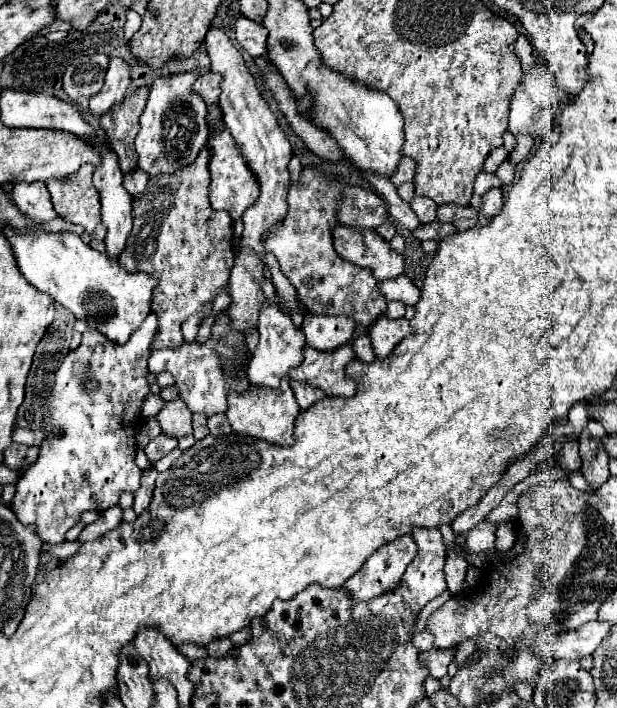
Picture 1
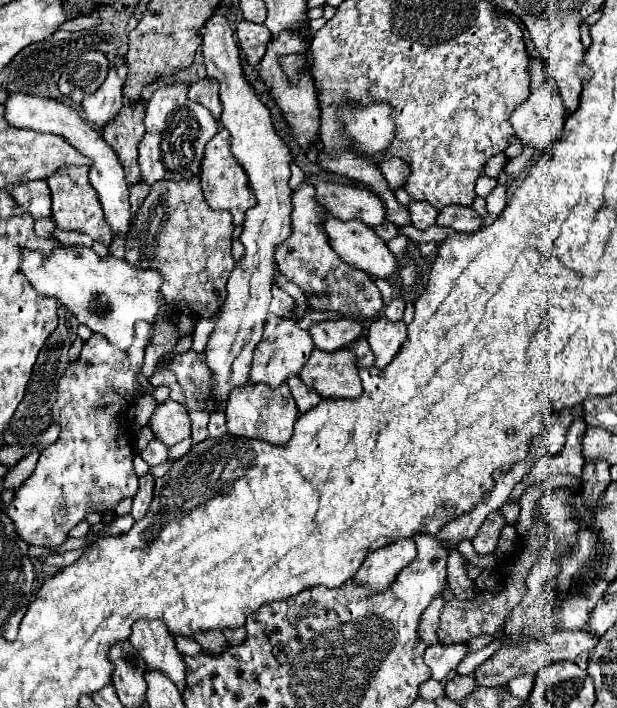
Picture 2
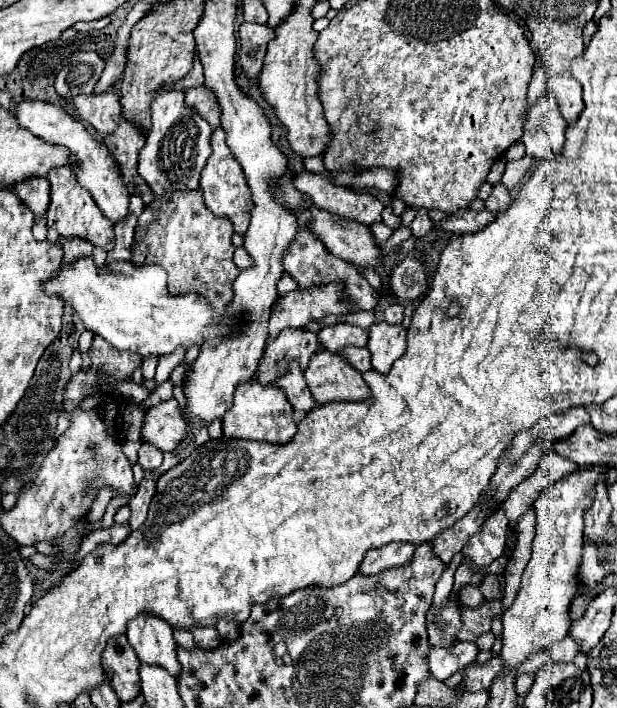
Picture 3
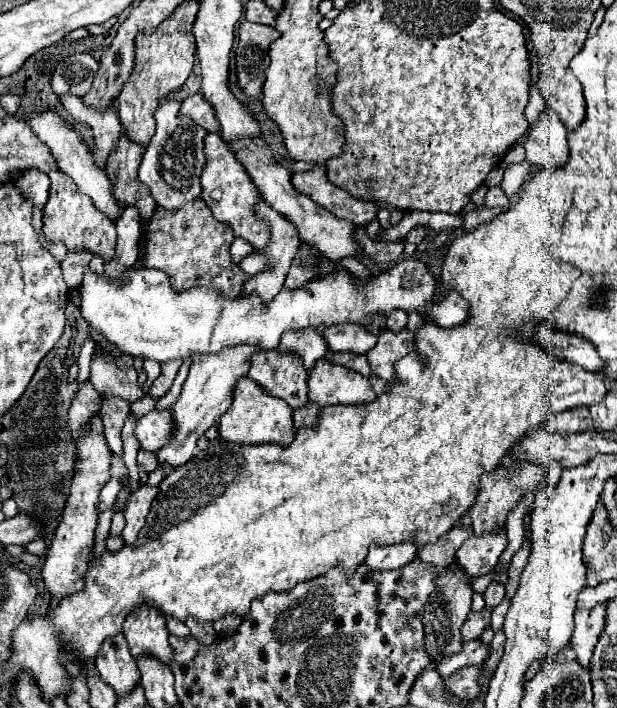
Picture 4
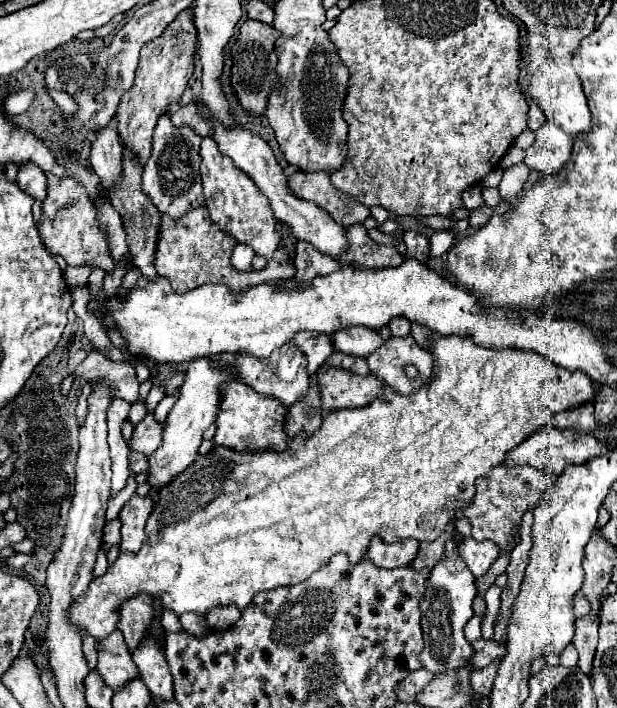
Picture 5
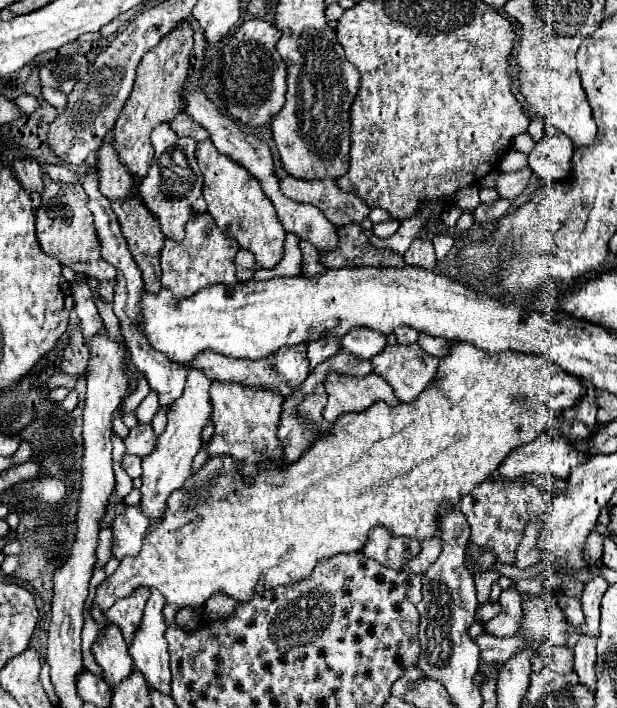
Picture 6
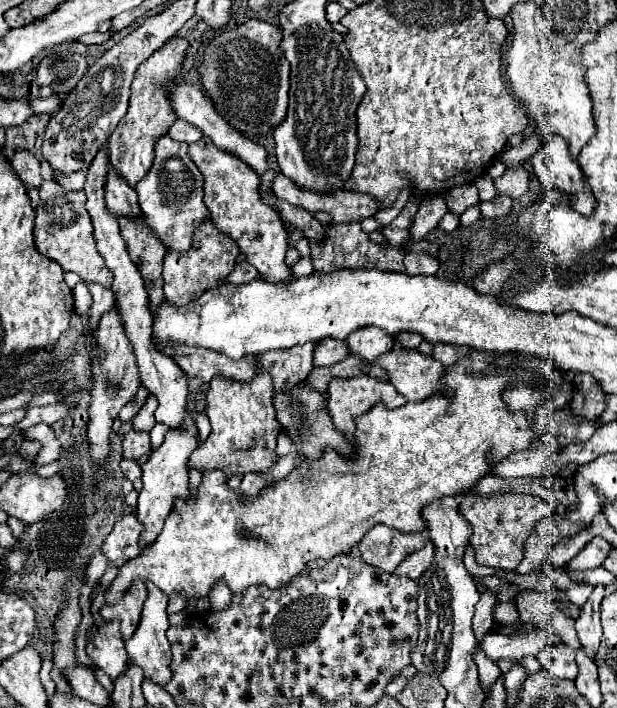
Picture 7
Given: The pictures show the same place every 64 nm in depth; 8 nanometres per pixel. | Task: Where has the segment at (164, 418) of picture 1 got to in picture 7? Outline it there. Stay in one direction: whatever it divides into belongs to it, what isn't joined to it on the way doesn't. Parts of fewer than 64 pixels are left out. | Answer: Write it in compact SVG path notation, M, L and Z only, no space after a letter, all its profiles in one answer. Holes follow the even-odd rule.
M128 432L124 436L124 442L122 442L122 454L124 458L142 458L142 456L148 456L152 452L152 444L150 444L150 434L148 432Z

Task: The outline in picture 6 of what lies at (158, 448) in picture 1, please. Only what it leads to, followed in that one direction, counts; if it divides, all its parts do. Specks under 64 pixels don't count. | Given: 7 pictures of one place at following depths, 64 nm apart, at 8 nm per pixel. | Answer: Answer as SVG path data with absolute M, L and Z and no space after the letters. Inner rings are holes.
M126 454L122 466L124 466L124 470L128 472L130 478L140 478L142 476L142 458L132 456L132 454Z

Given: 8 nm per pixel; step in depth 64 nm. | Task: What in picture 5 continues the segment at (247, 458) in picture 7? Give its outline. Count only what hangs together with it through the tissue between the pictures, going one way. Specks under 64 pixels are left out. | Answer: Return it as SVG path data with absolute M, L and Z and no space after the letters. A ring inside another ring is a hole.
M230 380L222 390L222 412L216 418L216 436L214 442L218 446L228 446L234 450L266 450L274 448L278 452L288 448L288 434L284 430L288 408L278 398L268 398L254 388L248 388L242 380Z

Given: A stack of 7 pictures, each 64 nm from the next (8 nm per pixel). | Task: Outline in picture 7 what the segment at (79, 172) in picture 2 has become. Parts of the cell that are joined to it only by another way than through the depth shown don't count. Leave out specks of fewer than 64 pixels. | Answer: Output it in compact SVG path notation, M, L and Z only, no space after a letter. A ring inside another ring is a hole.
M44 180L40 186L40 204L36 206L36 222L34 222L34 242L42 256L56 260L64 272L76 272L84 282L98 282L110 288L110 280L114 278L112 270L106 268L102 256L98 256L96 240L92 234L90 216L84 210L86 194L66 192L58 182Z

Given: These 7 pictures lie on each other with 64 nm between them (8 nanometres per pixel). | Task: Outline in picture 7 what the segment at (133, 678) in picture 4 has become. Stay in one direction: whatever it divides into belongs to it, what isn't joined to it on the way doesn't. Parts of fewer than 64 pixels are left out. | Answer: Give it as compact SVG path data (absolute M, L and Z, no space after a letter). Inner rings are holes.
M110 620L104 626L100 626L98 632L94 634L94 638L88 640L86 652L94 660L96 666L106 670L110 680L120 678L128 670L130 658L122 644L118 620Z

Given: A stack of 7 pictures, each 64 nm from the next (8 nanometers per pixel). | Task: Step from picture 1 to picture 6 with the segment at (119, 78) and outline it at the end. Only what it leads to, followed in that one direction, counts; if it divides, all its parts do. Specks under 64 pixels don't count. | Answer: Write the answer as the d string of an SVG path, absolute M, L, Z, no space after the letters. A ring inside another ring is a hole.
M42 88L42 96L44 96L58 112L66 110L66 106L68 106L68 98L64 96L64 92L58 92L58 90L54 90L54 88ZM112 138L102 140L94 152L94 166L100 176L100 190L110 200L124 200L132 192L132 176L126 172L120 156L112 144Z

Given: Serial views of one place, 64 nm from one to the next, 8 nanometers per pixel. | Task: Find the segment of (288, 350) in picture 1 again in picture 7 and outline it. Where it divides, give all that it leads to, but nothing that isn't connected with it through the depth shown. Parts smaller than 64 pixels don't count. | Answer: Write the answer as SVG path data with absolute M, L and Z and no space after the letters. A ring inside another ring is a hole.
M320 340L314 348L314 366L330 366L342 356L348 356L348 346L344 340Z

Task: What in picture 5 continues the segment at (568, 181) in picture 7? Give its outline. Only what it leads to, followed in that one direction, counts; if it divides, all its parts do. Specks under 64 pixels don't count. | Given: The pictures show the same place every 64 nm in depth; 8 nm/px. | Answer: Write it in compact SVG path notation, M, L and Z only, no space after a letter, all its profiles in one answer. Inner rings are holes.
M546 120L538 130L536 130L536 140L534 144L526 150L524 162L538 170L540 174L550 174L558 172L566 160L570 158L572 150L572 136L566 134L558 124L552 120Z

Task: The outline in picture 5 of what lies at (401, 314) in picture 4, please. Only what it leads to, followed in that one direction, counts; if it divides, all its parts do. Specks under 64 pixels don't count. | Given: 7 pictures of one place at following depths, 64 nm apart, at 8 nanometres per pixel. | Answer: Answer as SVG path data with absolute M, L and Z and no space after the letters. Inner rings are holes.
M396 316L390 320L388 324L392 336L408 336L410 334L410 320L404 316Z

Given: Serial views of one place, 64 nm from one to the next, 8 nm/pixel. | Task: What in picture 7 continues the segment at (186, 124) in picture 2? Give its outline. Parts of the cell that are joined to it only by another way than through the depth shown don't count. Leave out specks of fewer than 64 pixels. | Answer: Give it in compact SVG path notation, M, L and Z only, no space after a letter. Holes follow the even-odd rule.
M168 134L160 136L156 140L156 158L146 174L146 178L136 186L140 208L146 214L146 220L150 228L156 232L158 238L164 240L166 248L174 248L178 252L190 248L192 244L192 232L202 220L210 218L210 212L202 200L202 174L188 156L188 144L170 140ZM170 160L182 162L180 170L174 170Z

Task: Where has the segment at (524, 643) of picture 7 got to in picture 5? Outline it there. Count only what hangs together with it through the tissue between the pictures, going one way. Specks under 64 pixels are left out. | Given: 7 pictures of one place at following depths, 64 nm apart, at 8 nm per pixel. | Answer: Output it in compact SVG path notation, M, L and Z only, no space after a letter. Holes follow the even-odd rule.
M484 638L472 642L472 648L474 648L474 654L468 660L468 664L472 668L482 668L482 666L490 664L492 660L506 654L506 646L498 646L494 640L484 640Z

